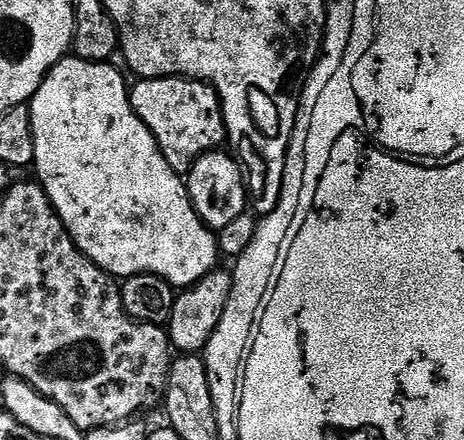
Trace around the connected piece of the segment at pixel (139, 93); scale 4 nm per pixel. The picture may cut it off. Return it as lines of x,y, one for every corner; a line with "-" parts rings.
181,76
150,77
135,83
137,85
133,84
130,89
132,110
142,123
146,123
174,172
188,174
199,157
219,150
225,144
224,112
212,86

